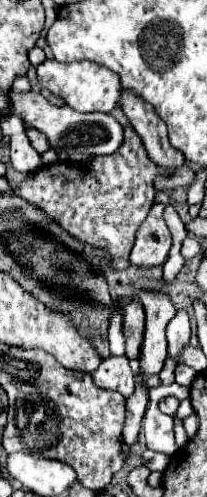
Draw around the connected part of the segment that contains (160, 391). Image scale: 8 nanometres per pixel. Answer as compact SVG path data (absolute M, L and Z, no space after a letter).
M176 382L170 386L152 388L148 412L144 416L144 428L146 428L146 444L150 450L174 456L178 452L176 440L174 440L174 418L158 410L158 400L168 394L188 394L188 388Z

